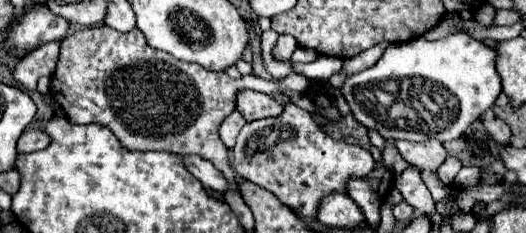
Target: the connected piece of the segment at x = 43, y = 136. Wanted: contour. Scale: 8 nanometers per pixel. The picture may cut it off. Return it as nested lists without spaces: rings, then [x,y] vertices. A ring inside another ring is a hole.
[[[42,129],[24,131],[18,141],[18,153],[40,151],[40,149],[46,149],[46,145],[50,145],[50,135],[46,131],[42,131]]]

